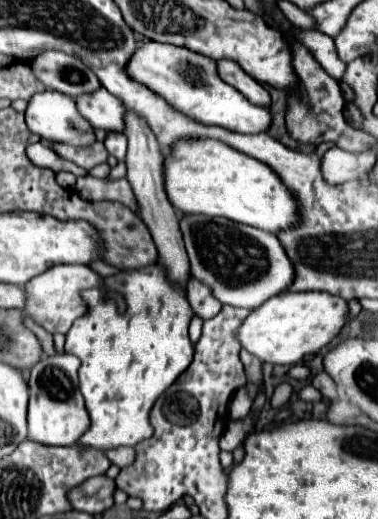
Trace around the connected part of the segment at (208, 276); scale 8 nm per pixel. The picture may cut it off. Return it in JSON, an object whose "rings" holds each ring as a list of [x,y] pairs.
{"rings":[[[180,215],[180,229],[192,275],[206,283],[220,303],[256,309],[266,299],[286,291],[294,279],[294,267],[274,233],[208,215]]]}

